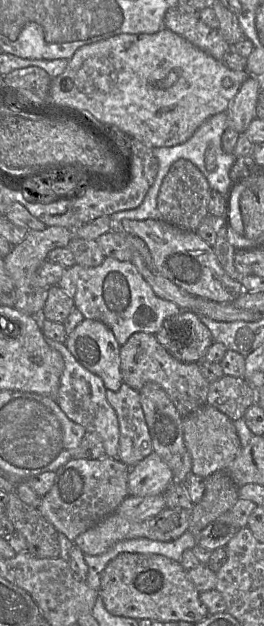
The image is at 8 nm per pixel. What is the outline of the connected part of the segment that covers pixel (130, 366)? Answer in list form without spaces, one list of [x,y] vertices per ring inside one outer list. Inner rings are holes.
[[[144,332],[132,334],[120,348],[120,370],[123,382],[140,391],[146,384],[159,385],[184,417],[207,403],[210,382],[202,375],[199,363],[185,363],[172,356],[156,336]]]

